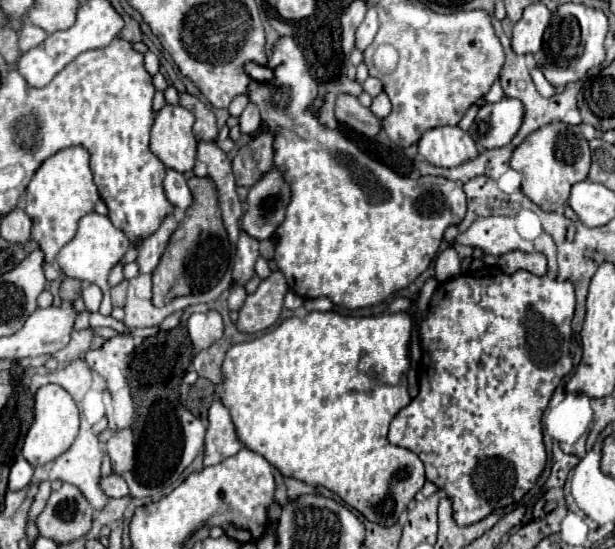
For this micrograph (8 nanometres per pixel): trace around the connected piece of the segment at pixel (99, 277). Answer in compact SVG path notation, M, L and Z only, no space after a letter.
M96 212L86 214L80 224L78 224L78 232L74 236L72 242L68 242L56 256L56 262L60 266L60 270L68 276L68 278L76 278L82 282L92 282L96 286L100 286L100 290L104 292L104 300L102 300L102 308L100 314L110 314L112 312L112 300L110 300L110 284L108 284L108 274L112 270L112 266L126 254L130 246L128 236L116 228L108 216L100 216Z

